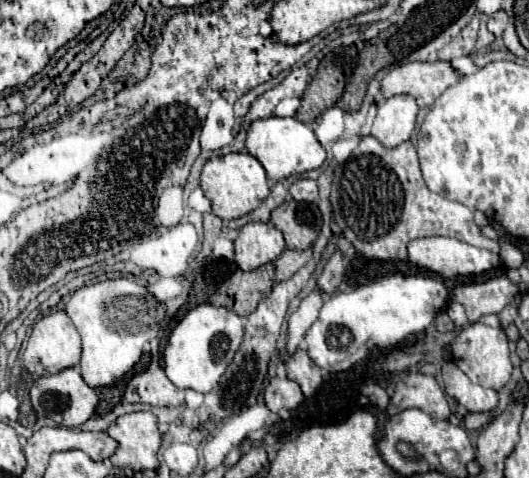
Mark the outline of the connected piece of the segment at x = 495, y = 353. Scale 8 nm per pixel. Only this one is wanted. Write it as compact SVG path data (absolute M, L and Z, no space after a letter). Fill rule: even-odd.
M473 323L469 327L463 327L461 333L451 343L451 353L455 365L475 383L483 387L491 387L495 391L501 391L513 371L513 365L509 361L509 341L505 337L503 329L493 329L483 323Z

